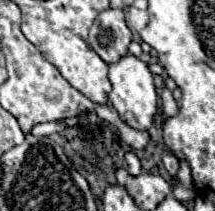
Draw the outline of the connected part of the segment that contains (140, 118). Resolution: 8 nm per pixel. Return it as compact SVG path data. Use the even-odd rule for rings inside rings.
M124 55L118 63L110 65L108 79L112 83L112 91L108 95L110 105L118 111L120 119L138 131L148 131L154 125L154 115L158 113L158 95L152 81L152 73L148 71L148 65L134 55Z

